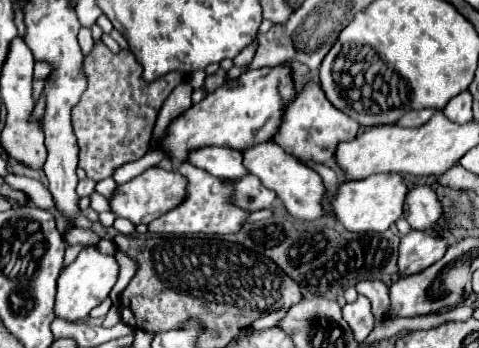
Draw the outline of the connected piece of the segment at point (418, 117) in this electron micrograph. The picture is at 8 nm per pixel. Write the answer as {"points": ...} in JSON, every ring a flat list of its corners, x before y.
{"points":[[424,109,424,111,420,111,420,113,406,113,406,115,398,121,398,125,402,125,402,127,420,127,420,125,428,123,434,113,436,113,436,109]]}

